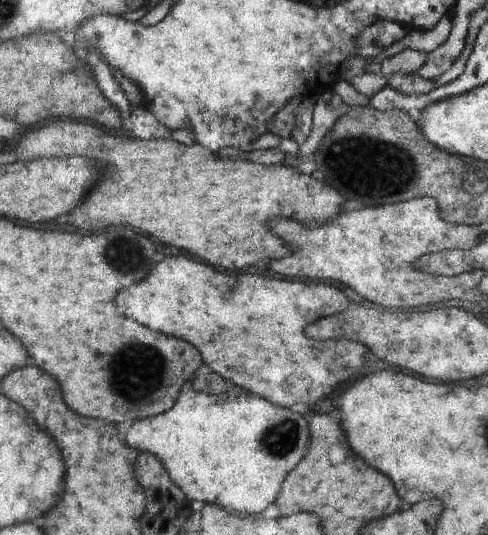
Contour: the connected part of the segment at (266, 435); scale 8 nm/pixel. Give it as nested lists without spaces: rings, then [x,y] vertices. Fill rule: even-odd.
[[[188,387],[186,391],[181,390],[178,400],[174,401],[173,408],[160,415],[136,420],[126,433],[126,445],[139,452],[154,454],[154,457],[157,457],[158,461],[162,462],[162,467],[166,469],[166,473],[169,473],[170,477],[174,477],[174,481],[178,481],[178,485],[182,485],[182,489],[186,489],[186,493],[190,493],[192,501],[200,499],[204,503],[214,503],[214,505],[220,505],[220,507],[232,507],[238,513],[262,513],[266,507],[274,505],[274,501],[276,501],[276,497],[280,493],[282,481],[302,461],[302,457],[308,453],[310,441],[308,441],[308,423],[306,423],[306,419],[302,415],[298,415],[298,413],[294,413],[290,409],[284,409],[284,407],[276,407],[270,401],[266,401],[266,399],[262,399],[262,397],[250,393],[250,391],[242,389],[242,387],[232,387],[230,389],[230,399],[224,394],[206,395]]]

